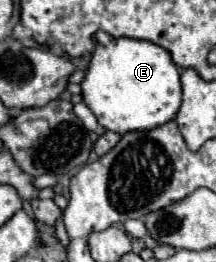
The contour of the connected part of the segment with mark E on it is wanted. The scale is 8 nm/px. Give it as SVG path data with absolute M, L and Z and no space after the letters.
M106 32L96 34L96 50L82 82L84 104L98 122L112 132L142 132L174 120L182 104L178 66L166 48L134 38L114 38Z

